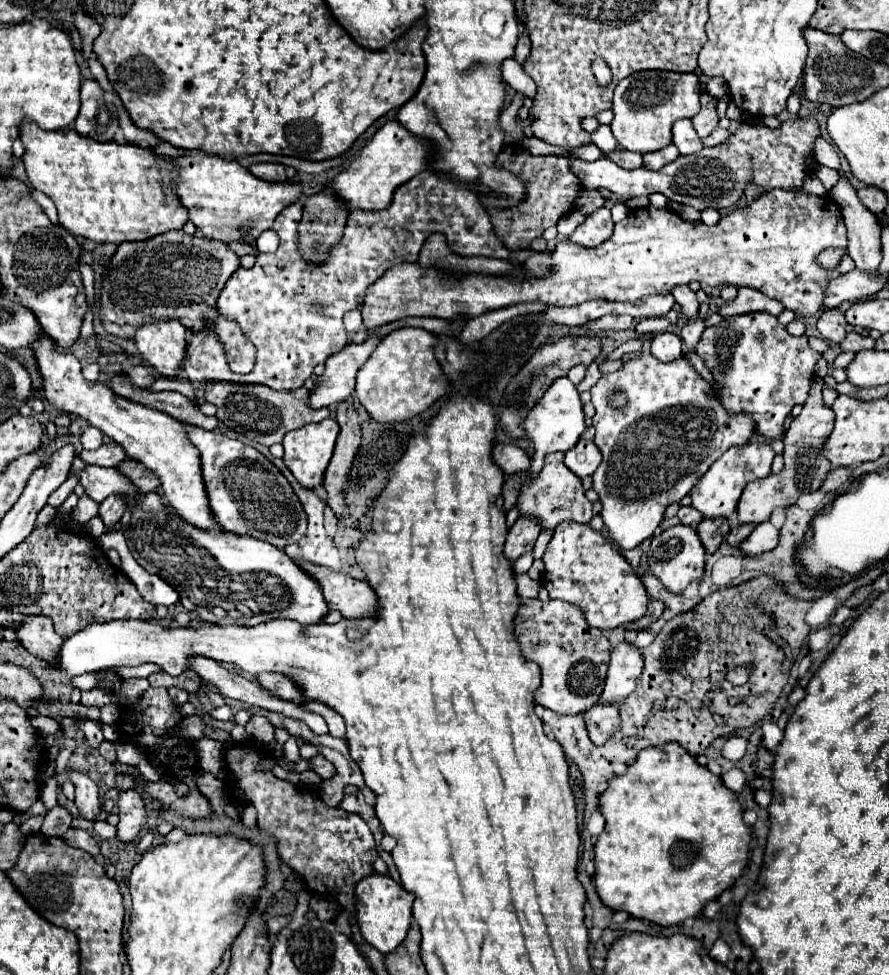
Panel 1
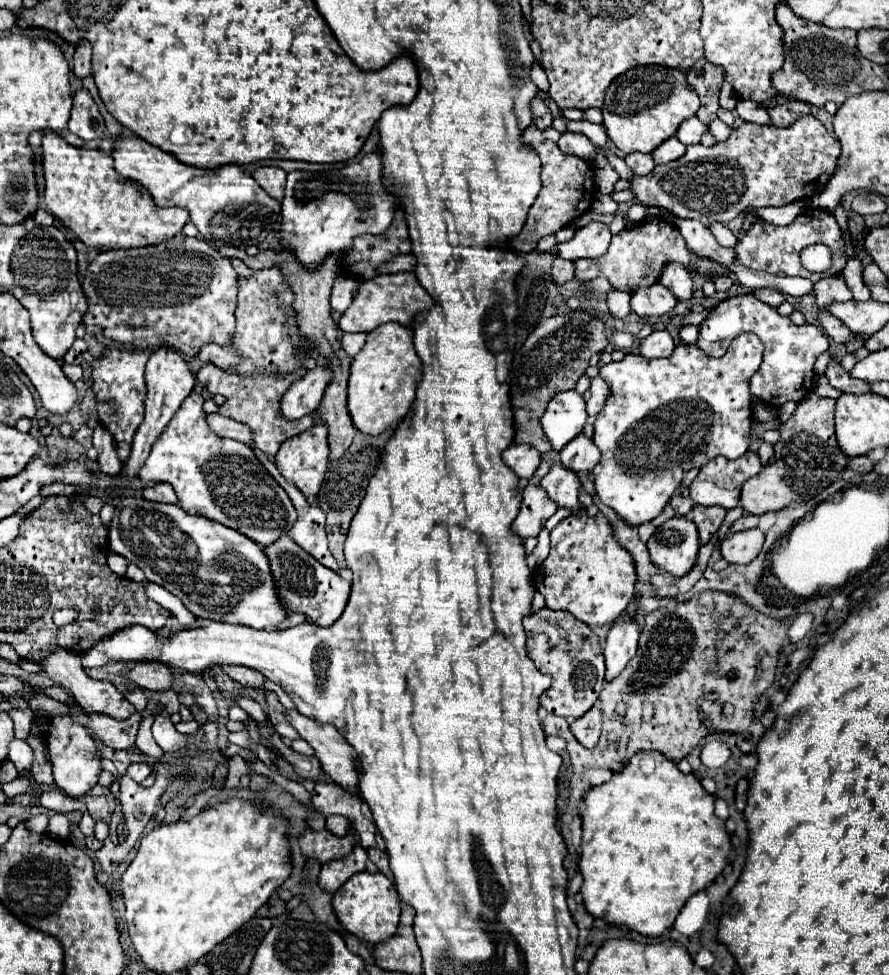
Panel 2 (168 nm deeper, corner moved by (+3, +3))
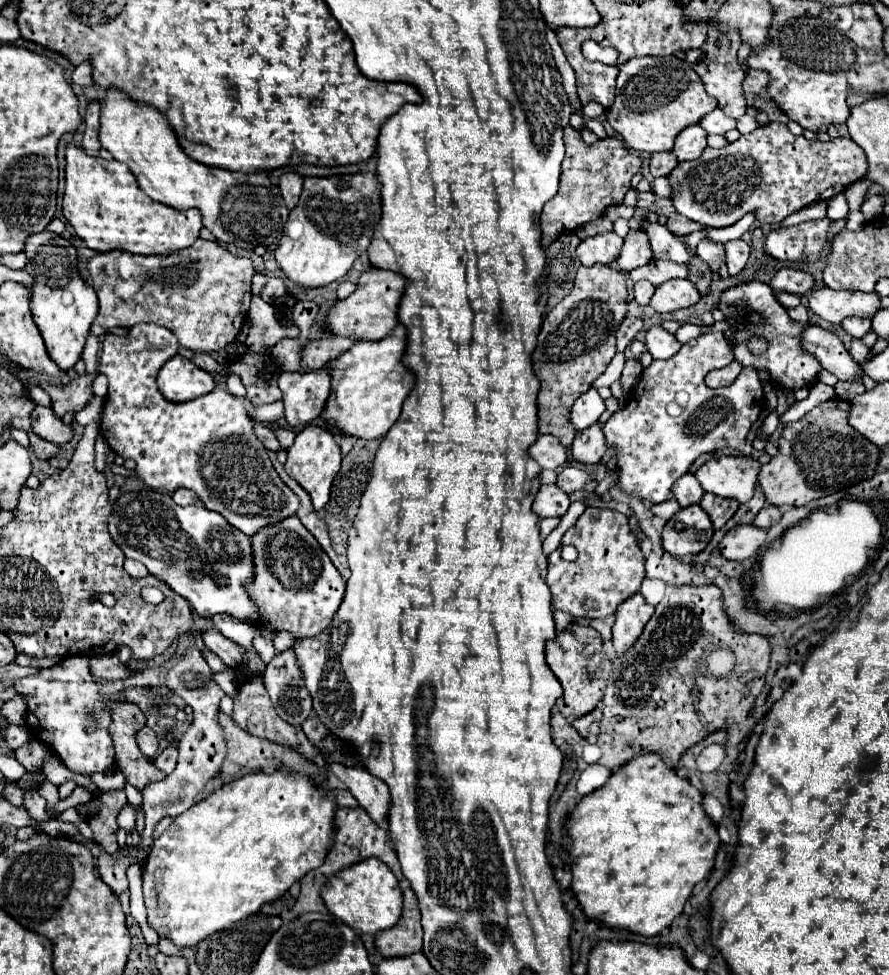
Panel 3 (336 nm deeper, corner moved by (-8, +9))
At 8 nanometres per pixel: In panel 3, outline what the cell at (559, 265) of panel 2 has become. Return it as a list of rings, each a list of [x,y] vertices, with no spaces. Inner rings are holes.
[[[609,265],[579,267],[575,287],[569,297],[560,301],[545,317],[539,333],[539,347],[533,353],[533,367],[541,379],[539,391],[539,433],[555,435],[565,447],[575,437],[569,411],[579,395],[591,389],[593,381],[607,369],[615,349],[615,329],[627,315],[627,285],[625,275]],[[595,303],[597,307],[583,307],[583,311],[570,311],[571,305]]]

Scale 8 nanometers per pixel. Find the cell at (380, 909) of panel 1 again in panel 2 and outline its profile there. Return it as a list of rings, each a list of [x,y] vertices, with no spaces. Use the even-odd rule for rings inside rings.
[[[360,871],[354,873],[332,897],[332,905],[334,911],[340,919],[340,923],[354,933],[358,939],[368,941],[372,945],[382,943],[386,939],[390,939],[400,923],[400,897],[398,891],[394,887],[394,883],[390,879],[386,879],[382,873],[368,873],[368,871]]]

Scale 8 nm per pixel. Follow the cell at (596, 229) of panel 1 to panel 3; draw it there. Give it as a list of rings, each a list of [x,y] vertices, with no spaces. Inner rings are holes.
[[[609,231],[605,235],[583,239],[577,247],[577,257],[585,267],[593,267],[595,263],[609,265],[619,257],[621,247],[623,239],[615,231]]]

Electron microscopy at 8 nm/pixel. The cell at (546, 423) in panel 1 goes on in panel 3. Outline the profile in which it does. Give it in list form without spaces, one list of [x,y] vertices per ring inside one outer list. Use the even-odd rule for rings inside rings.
[[[591,387],[587,393],[583,393],[575,401],[575,405],[571,409],[571,423],[575,425],[577,431],[581,431],[581,429],[597,423],[603,411],[605,411],[605,401],[597,393],[597,389]]]

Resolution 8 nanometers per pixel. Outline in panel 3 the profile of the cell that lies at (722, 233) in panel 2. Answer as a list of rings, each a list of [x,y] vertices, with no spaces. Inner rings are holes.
[[[741,239],[729,241],[729,243],[725,245],[729,275],[737,275],[737,273],[745,267],[745,263],[747,263],[747,259],[749,259],[749,251],[751,251],[751,247],[749,247],[745,241],[741,241]]]

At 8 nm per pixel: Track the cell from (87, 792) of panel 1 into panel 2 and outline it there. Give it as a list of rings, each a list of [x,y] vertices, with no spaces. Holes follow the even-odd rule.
[[[54,717],[52,727],[46,735],[46,743],[48,743],[48,755],[52,761],[56,785],[68,797],[86,795],[98,783],[98,775],[102,771],[102,767],[98,763],[98,755],[96,755],[96,745],[94,745],[90,733],[86,731],[86,727],[72,721],[70,717]]]

